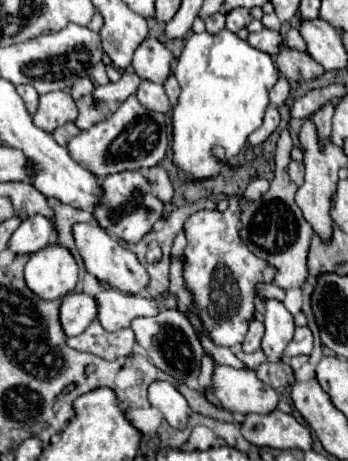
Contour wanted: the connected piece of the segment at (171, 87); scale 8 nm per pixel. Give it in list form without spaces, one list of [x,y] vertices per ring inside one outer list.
[[[171,74],[163,86],[165,86],[165,92],[167,92],[167,96],[169,96],[169,102],[175,106],[175,104],[177,104],[177,98],[179,98],[179,84],[177,84],[175,76]]]

